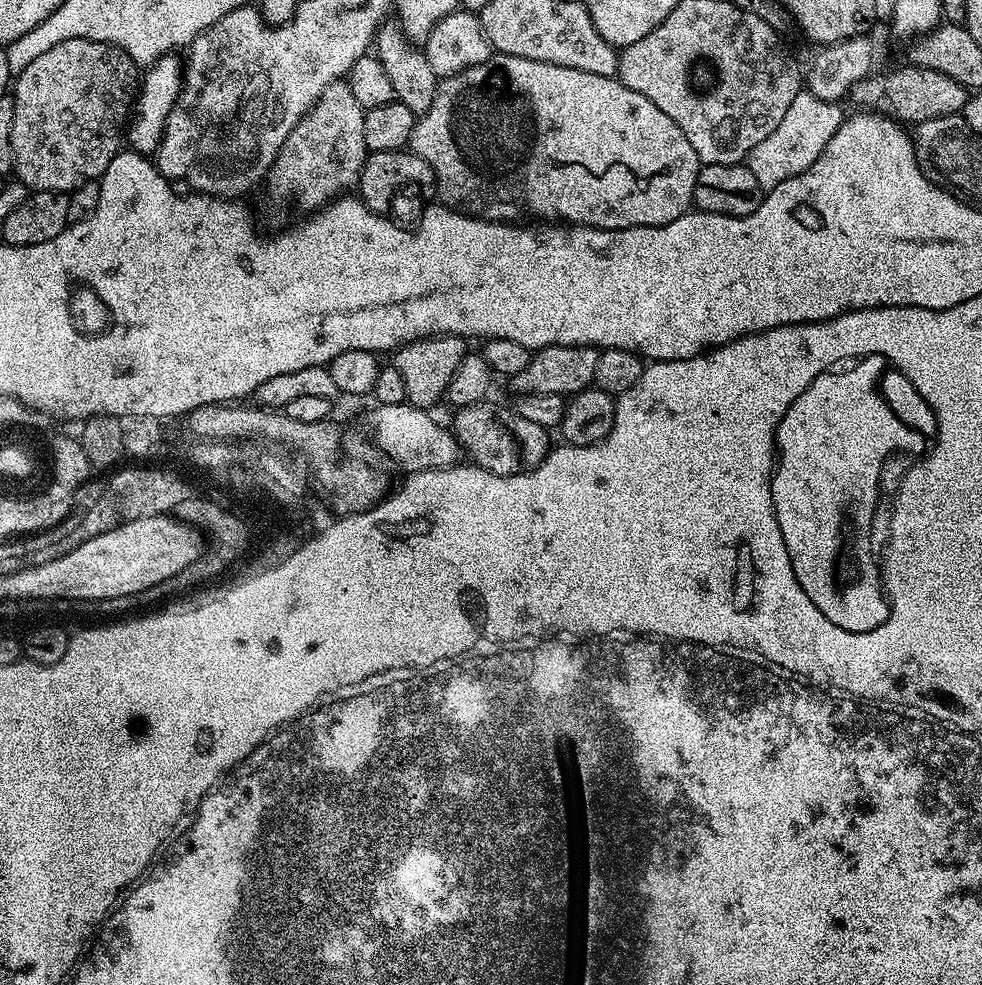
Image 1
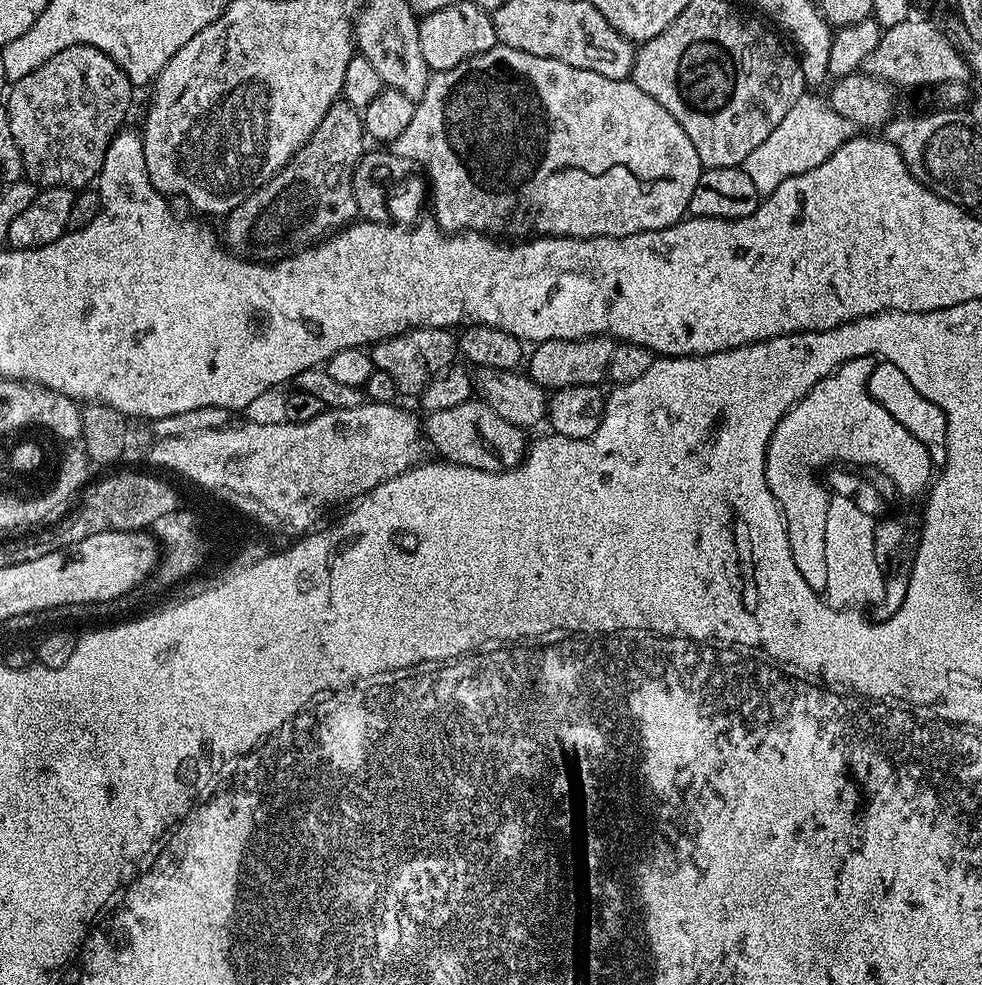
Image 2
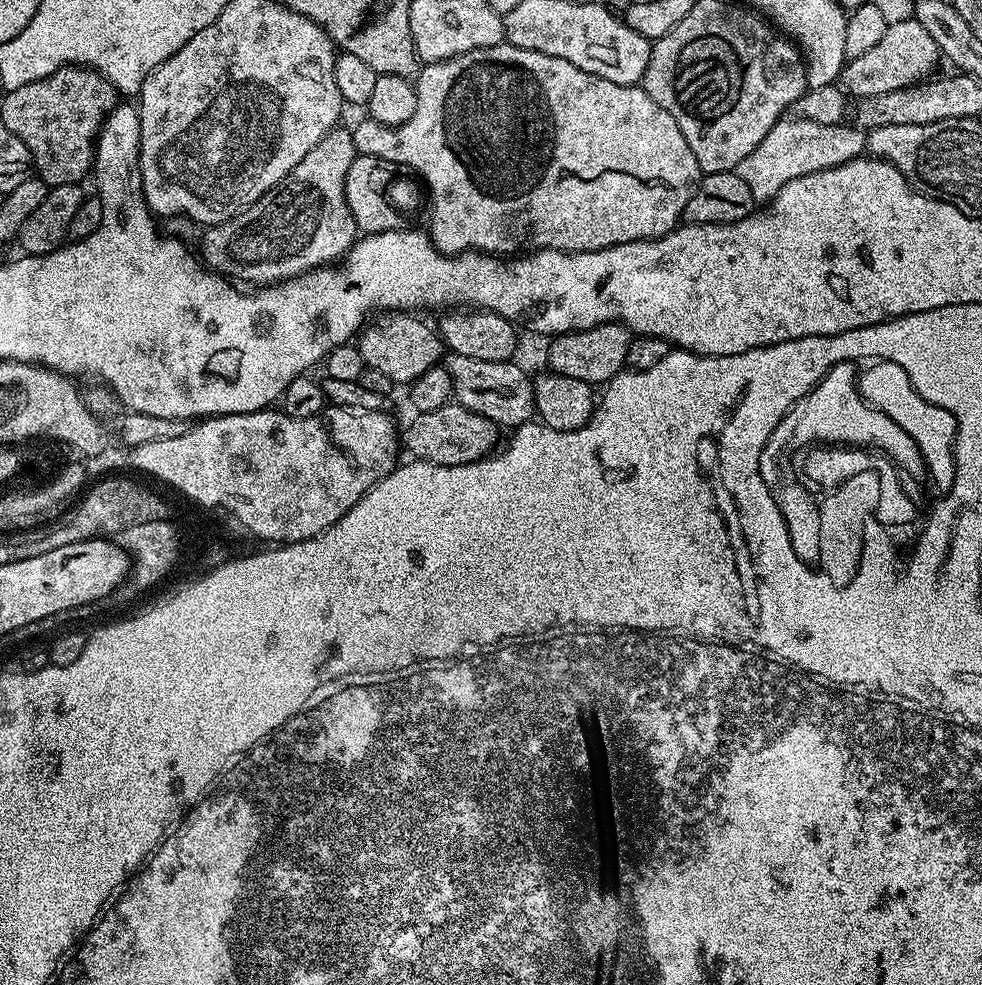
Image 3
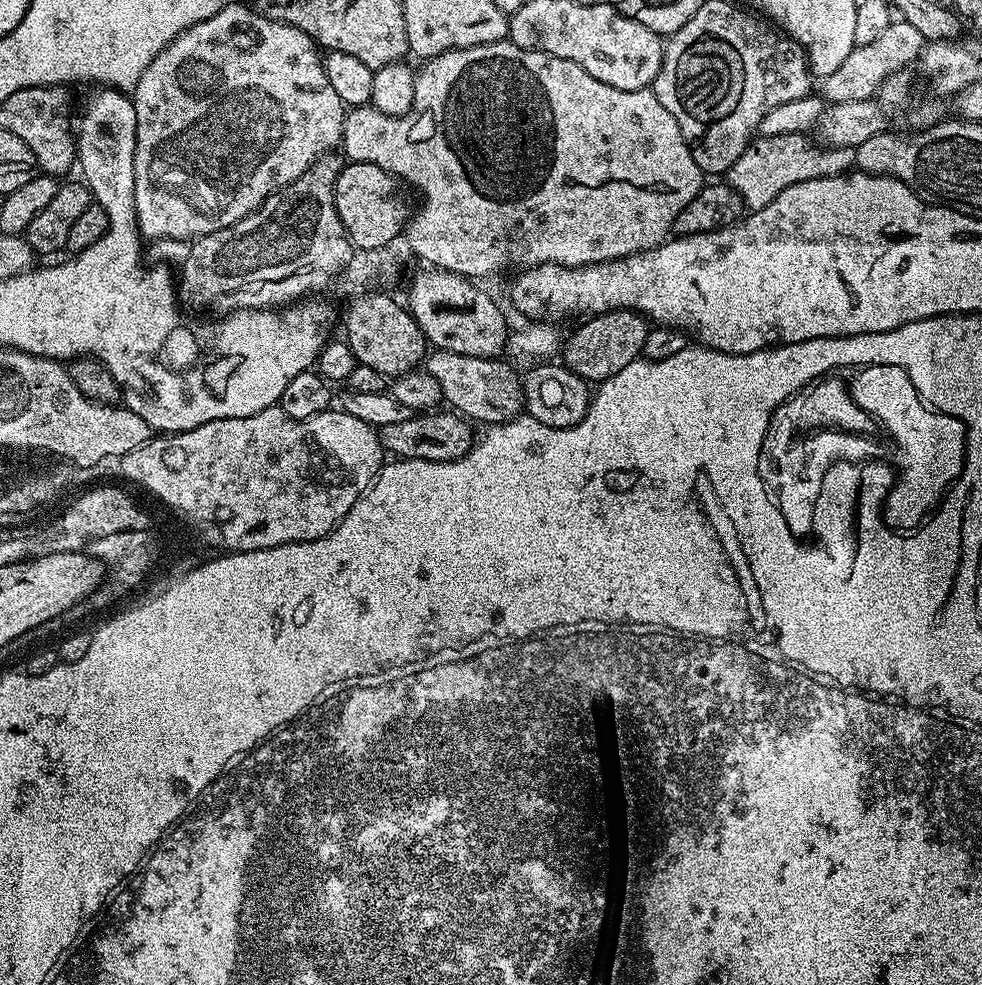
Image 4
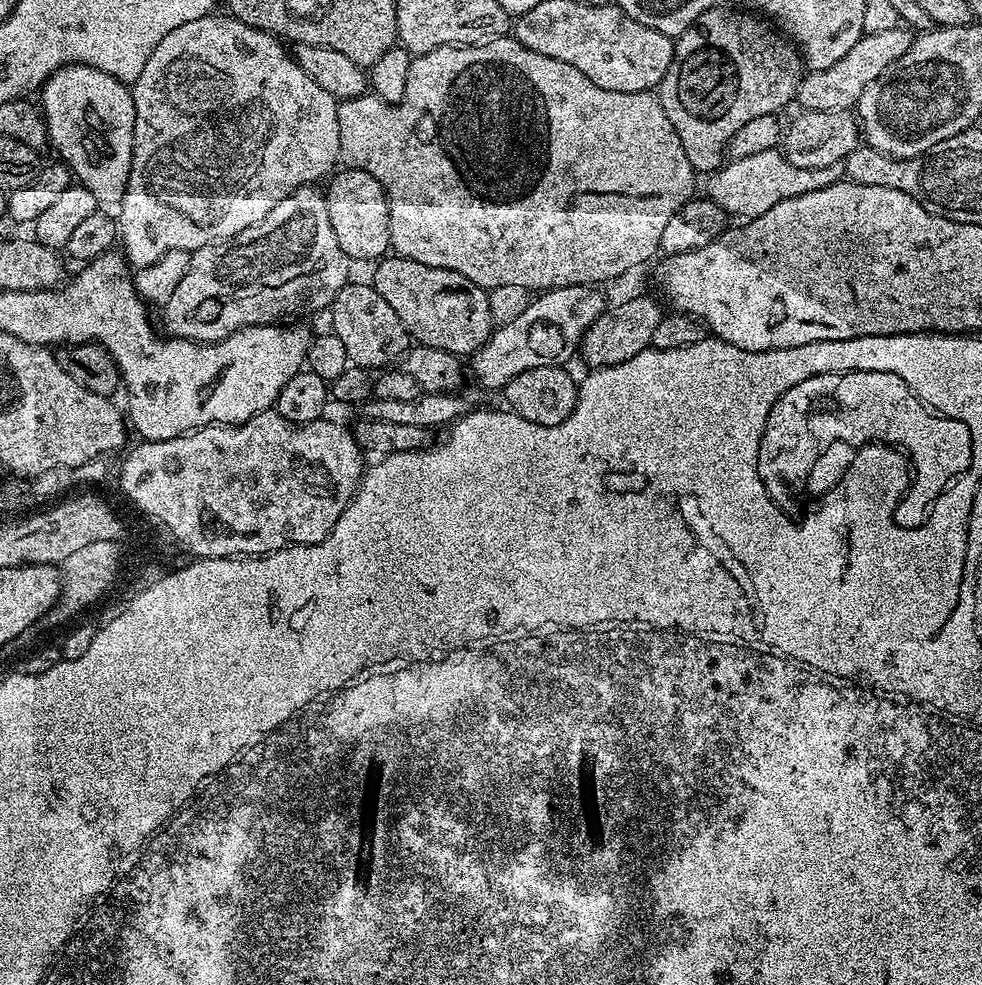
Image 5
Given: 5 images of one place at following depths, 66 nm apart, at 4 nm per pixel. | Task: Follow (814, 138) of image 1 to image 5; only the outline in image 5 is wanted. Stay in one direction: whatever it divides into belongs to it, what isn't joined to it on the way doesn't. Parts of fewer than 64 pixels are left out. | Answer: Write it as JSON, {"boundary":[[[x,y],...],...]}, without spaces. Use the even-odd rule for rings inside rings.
{"boundary":[[[780,148],[761,150],[758,154],[750,154],[747,158],[729,159],[720,168],[707,177],[707,199],[718,202],[729,217],[741,216],[747,222],[766,214],[770,206],[778,206],[786,198],[798,198],[800,194],[810,194],[814,190],[822,190],[831,184],[840,183],[844,176],[843,163],[825,168],[803,168],[794,166]]]}

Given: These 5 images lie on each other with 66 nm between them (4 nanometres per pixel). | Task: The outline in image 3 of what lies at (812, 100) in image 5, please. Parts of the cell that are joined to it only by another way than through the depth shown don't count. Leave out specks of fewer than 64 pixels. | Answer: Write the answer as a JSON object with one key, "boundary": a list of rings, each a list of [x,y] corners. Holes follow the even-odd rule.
{"boundary":[[[915,18],[906,22],[894,22],[888,25],[886,34],[882,34],[881,40],[871,50],[866,50],[866,54],[845,63],[840,71],[839,83],[852,98],[890,94],[931,77],[939,60],[942,60],[942,53],[938,42],[930,38],[928,31]]]}

